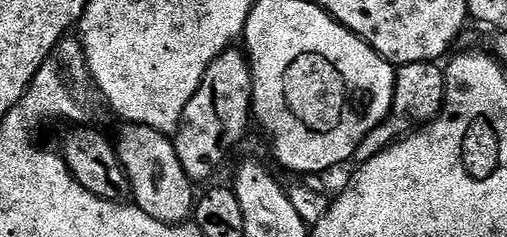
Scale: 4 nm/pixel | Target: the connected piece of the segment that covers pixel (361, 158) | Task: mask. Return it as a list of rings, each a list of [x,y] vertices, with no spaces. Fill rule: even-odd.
[[[439,63],[403,65],[396,73],[396,97],[393,99],[392,110],[380,125],[375,126],[374,130],[370,130],[362,138],[361,144],[356,148],[355,163],[362,165],[370,162],[370,158],[378,158],[378,154],[385,152],[388,145],[396,143],[402,135],[402,130],[409,126],[423,126],[435,120],[444,108],[446,93],[448,85],[444,83],[444,68]]]

